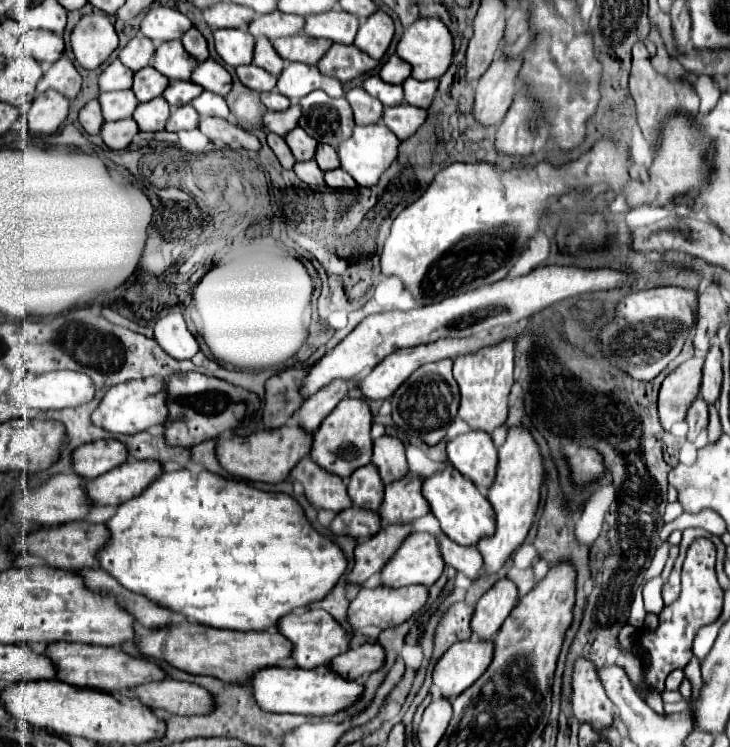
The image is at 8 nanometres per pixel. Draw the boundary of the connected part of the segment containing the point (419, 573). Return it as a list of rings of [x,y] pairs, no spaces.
[[[427,532],[411,534],[397,554],[381,570],[385,586],[403,588],[411,584],[431,586],[443,574],[443,558],[437,538]]]

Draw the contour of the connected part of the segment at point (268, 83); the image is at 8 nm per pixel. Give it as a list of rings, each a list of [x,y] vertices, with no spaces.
[[[255,64],[239,66],[239,68],[237,68],[237,76],[239,76],[239,80],[241,80],[247,88],[251,88],[251,90],[255,90],[255,92],[269,92],[269,90],[275,88],[275,82],[277,82],[275,76],[271,76],[269,72],[265,72],[263,68],[259,68],[259,66],[255,66]]]

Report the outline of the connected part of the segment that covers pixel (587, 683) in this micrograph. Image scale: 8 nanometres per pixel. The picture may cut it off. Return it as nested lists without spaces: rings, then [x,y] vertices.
[[[579,658],[575,662],[573,712],[579,722],[591,722],[595,730],[611,726],[615,718],[613,702],[609,702],[597,678],[597,670],[587,658]]]

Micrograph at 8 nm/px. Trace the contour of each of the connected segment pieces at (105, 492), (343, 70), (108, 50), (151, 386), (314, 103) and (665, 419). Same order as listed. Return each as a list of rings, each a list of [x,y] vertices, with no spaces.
[[[129,460],[119,468],[109,470],[105,476],[87,482],[89,500],[93,506],[121,504],[139,496],[163,472],[161,462],[155,460]]]
[[[333,44],[329,48],[329,52],[325,54],[325,58],[321,58],[317,68],[325,76],[333,76],[339,82],[349,82],[357,76],[371,72],[377,64],[379,64],[377,60],[373,60],[371,56],[367,56],[363,50],[359,50],[353,44],[349,44],[349,46]]]
[[[103,12],[85,14],[71,34],[75,60],[85,70],[99,68],[117,48],[117,32]]]
[[[143,378],[143,380],[129,380],[125,384],[113,386],[105,398],[101,400],[99,408],[93,412],[91,420],[95,426],[101,426],[109,432],[117,434],[137,434],[151,426],[163,426],[167,422],[167,392],[163,378]]]
[[[315,90],[299,104],[303,106],[299,126],[317,142],[339,146],[339,142],[353,134],[353,110],[345,98],[333,100],[325,92]]]
[[[693,356],[663,380],[659,390],[659,418],[665,430],[683,420],[693,400],[697,400],[701,390],[703,362],[705,356]]]

